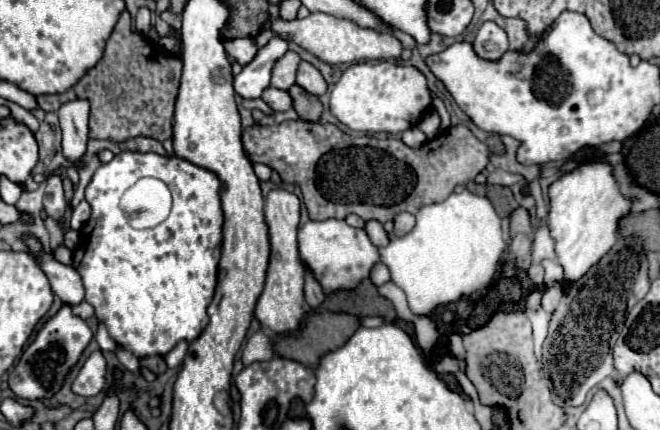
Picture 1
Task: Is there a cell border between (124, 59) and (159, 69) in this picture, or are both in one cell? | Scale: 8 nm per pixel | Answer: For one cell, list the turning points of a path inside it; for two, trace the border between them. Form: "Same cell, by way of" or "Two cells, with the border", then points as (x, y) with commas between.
Same cell, by way of (148, 69)

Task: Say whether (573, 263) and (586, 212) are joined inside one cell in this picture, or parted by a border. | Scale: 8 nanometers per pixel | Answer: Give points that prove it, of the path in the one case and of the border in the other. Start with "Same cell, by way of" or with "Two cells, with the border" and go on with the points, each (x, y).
Same cell, by way of (593, 239)

